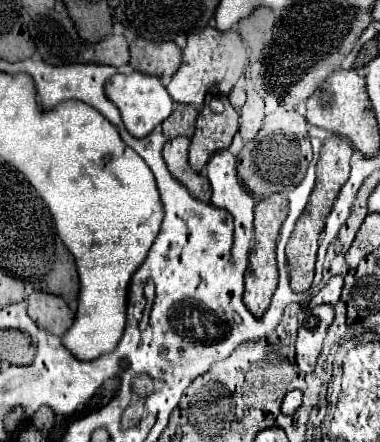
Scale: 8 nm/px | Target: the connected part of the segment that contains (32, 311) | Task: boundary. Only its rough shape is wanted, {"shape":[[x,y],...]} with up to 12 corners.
{"shape":[[54,294],[28,296],[28,316],[62,336],[74,312]]}

